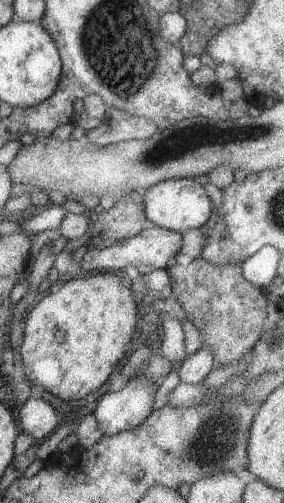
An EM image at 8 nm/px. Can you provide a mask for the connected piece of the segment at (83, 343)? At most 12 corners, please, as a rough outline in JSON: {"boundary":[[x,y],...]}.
{"boundary":[[71,279],[30,310],[24,376],[100,388],[141,310],[122,279]]}

